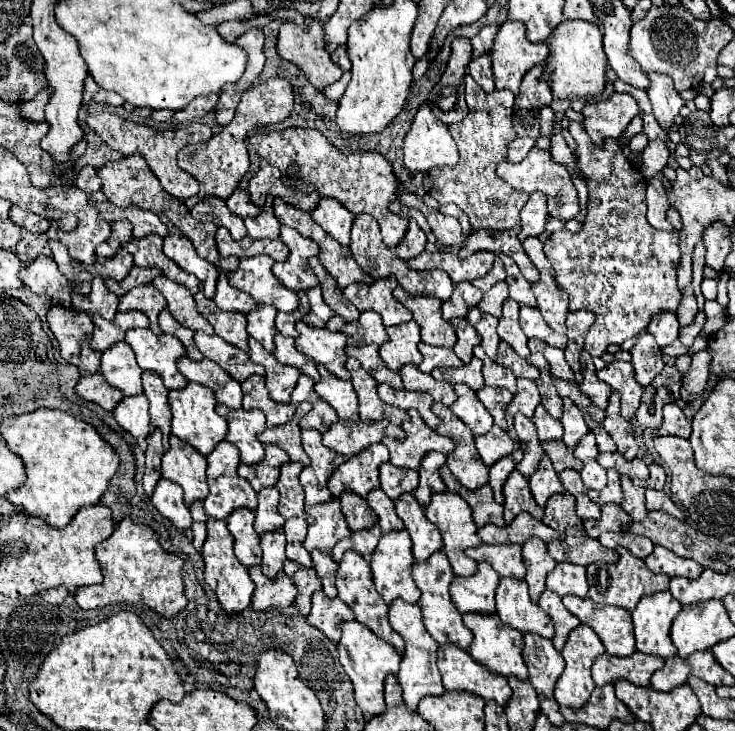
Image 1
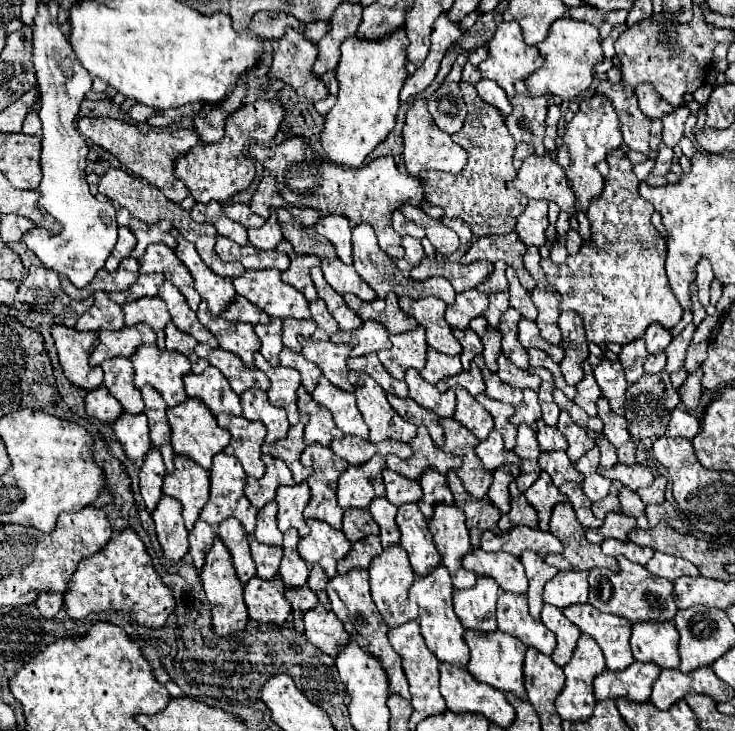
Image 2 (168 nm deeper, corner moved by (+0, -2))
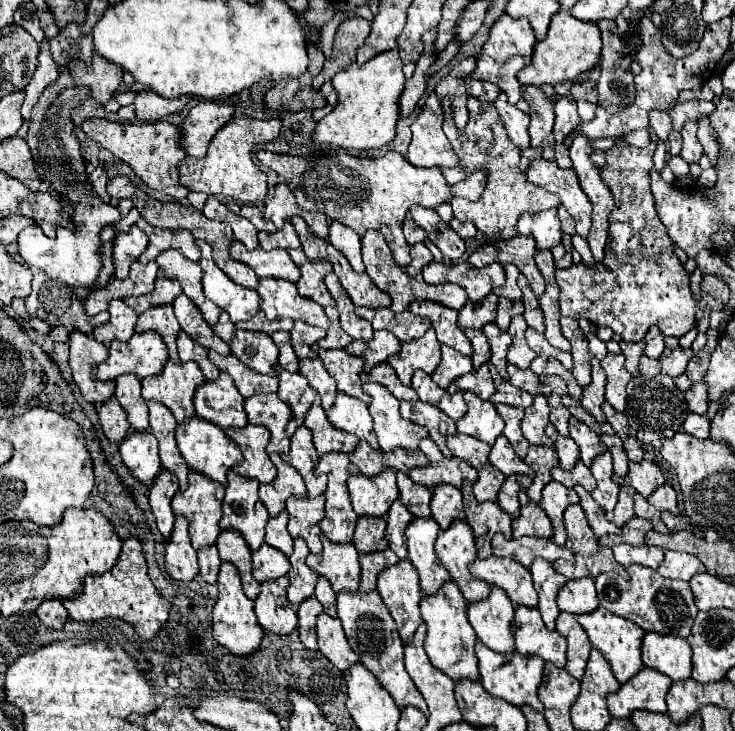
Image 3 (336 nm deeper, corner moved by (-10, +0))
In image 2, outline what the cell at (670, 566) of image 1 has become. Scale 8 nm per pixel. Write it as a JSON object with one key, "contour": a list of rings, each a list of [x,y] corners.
{"contour":[[[654,553],[654,557],[646,563],[646,569],[652,575],[664,577],[668,581],[676,581],[682,575],[690,575],[690,577],[698,577],[700,575],[696,565],[690,565],[686,559],[670,557],[666,553]]]}

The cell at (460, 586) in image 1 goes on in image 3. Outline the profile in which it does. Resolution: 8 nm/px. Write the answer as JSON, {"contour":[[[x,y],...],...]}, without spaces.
{"contour":[[[492,587],[492,593],[484,601],[468,605],[468,619],[478,639],[496,653],[512,653],[516,649],[512,623],[514,605],[504,591]]]}

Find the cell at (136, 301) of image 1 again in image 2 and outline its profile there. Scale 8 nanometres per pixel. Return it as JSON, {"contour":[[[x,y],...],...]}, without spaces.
{"contour":[[[140,297],[136,301],[126,303],[122,311],[124,311],[124,323],[128,327],[136,323],[148,323],[158,335],[156,345],[164,349],[164,327],[166,323],[170,323],[170,313],[160,297]]]}

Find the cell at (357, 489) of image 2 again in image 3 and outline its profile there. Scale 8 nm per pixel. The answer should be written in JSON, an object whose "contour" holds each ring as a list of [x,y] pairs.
{"contour":[[[388,469],[380,477],[354,475],[348,479],[348,491],[352,507],[360,517],[384,517],[398,499],[396,471]]]}

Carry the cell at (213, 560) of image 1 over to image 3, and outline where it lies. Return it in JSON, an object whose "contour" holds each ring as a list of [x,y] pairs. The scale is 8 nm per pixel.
{"contour":[[[232,565],[220,567],[218,591],[220,591],[218,601],[216,601],[214,613],[212,613],[214,639],[236,657],[254,655],[264,637],[264,629],[260,629],[260,625],[258,625],[256,615],[254,615],[254,601],[248,601],[244,597],[244,591],[240,589],[240,573],[236,573],[236,569],[232,569]]]}

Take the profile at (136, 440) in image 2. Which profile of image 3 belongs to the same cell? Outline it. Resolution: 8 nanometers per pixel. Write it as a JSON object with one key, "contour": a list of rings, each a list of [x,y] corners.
{"contour":[[[130,429],[126,441],[120,443],[120,455],[130,473],[146,487],[150,487],[156,475],[162,471],[156,437],[152,437],[152,433],[132,433]]]}

